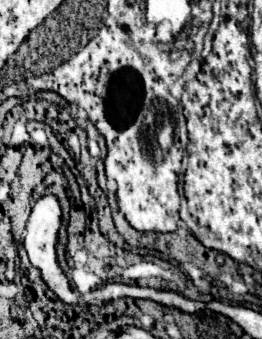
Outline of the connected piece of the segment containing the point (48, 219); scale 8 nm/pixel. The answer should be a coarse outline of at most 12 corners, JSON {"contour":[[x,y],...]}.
{"contour":[[40,198],[22,244],[42,282],[64,302],[80,304],[56,262],[60,204]]}

